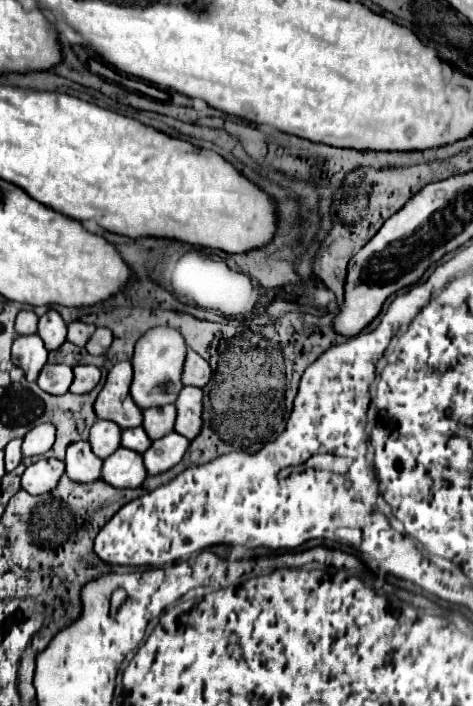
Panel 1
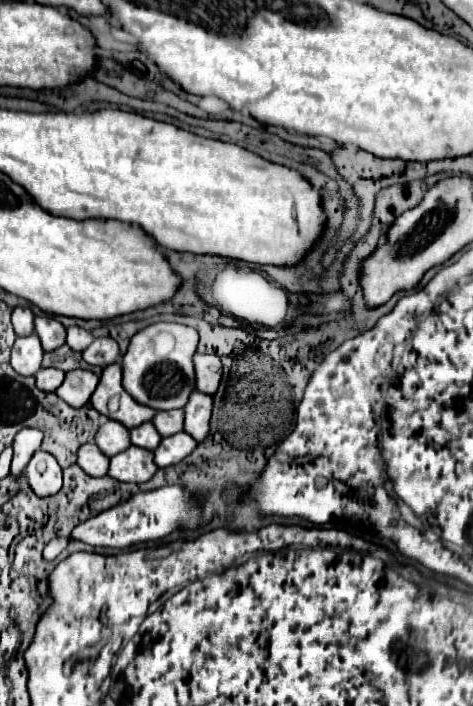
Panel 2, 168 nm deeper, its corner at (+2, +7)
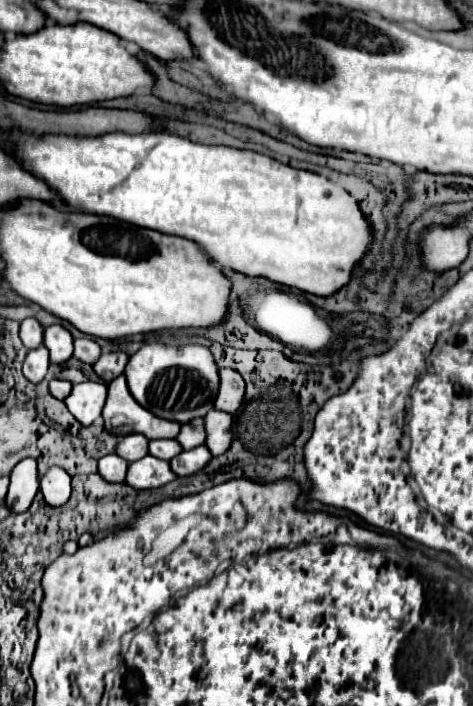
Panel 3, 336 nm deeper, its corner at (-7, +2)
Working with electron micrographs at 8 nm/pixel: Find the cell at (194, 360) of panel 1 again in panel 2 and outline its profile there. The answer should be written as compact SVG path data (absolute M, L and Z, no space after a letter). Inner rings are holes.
M196 354L194 356L194 366L196 366L196 388L204 394L214 396L218 390L218 384L222 380L222 362L218 356L206 356L206 354Z

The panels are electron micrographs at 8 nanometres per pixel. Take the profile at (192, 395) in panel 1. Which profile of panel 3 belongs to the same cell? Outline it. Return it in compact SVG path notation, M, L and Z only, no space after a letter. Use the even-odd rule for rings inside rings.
M211 409L205 415L205 431L207 431L205 445L209 447L211 455L217 457L219 453L225 453L227 447L231 445L231 415L219 409Z

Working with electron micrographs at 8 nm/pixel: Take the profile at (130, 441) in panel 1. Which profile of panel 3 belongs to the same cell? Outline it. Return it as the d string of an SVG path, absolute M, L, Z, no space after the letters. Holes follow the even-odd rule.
M153 439L149 441L149 455L163 459L163 461L171 461L171 457L179 455L183 449L175 439Z

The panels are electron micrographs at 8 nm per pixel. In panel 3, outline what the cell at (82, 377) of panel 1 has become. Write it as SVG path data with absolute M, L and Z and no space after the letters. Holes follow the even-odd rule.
M85 381L85 383L73 385L73 391L65 399L65 405L69 407L69 411L75 415L75 419L81 425L91 425L93 421L97 421L101 417L105 397L107 397L105 383Z

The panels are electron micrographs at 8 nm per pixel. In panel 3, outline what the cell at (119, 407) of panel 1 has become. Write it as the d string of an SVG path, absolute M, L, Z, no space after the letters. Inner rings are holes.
M119 375L109 385L109 395L103 407L105 428L115 435L140 433L147 439L175 439L181 425L165 421L143 409L127 389L125 375Z

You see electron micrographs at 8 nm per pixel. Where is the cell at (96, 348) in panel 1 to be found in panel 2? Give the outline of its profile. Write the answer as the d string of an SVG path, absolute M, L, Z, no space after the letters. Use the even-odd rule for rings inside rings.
M96 338L84 352L82 358L90 364L90 366L100 366L106 368L110 364L116 364L120 356L118 344L112 338Z

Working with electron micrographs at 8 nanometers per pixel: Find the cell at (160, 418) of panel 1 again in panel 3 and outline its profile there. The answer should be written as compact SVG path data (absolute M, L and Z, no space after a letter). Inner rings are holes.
M193 419L185 425L181 425L181 431L177 435L177 441L183 449L191 449L197 447L201 443L205 443L205 429L203 429L203 419Z

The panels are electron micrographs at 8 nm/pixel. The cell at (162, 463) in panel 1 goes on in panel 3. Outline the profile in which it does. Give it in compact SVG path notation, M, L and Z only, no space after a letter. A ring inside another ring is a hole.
M199 445L199 447L193 447L189 451L181 451L177 457L173 457L169 461L169 465L171 465L175 475L185 477L185 475L191 475L191 473L203 469L203 465L207 465L209 459L211 459L209 449L205 445Z

